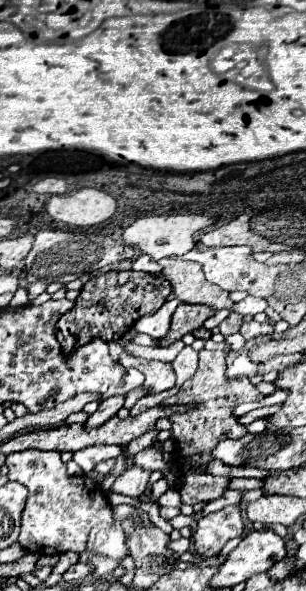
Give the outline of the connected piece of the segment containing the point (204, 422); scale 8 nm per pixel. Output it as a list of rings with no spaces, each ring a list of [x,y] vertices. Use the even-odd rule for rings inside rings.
[[[200,351],[200,363],[194,377],[190,377],[180,393],[166,399],[162,405],[196,405],[186,415],[174,413],[172,421],[172,437],[178,443],[178,463],[206,463],[210,461],[210,451],[224,439],[240,439],[246,435],[246,427],[238,423],[232,415],[232,409],[244,401],[260,401],[264,395],[250,383],[248,377],[226,377],[226,351]]]

